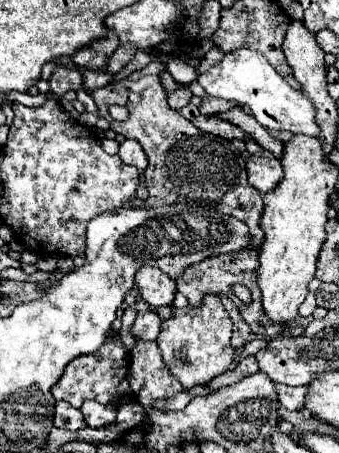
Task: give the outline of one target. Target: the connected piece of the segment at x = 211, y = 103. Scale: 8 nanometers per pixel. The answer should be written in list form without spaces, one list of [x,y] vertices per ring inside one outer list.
[[[204,96],[202,98],[202,106],[200,106],[200,114],[202,116],[214,116],[218,112],[226,112],[226,110],[232,110],[240,106],[246,114],[252,114],[250,108],[242,106],[242,104],[236,104],[236,102],[230,102],[230,100],[222,100],[222,98],[214,98],[214,96]]]

